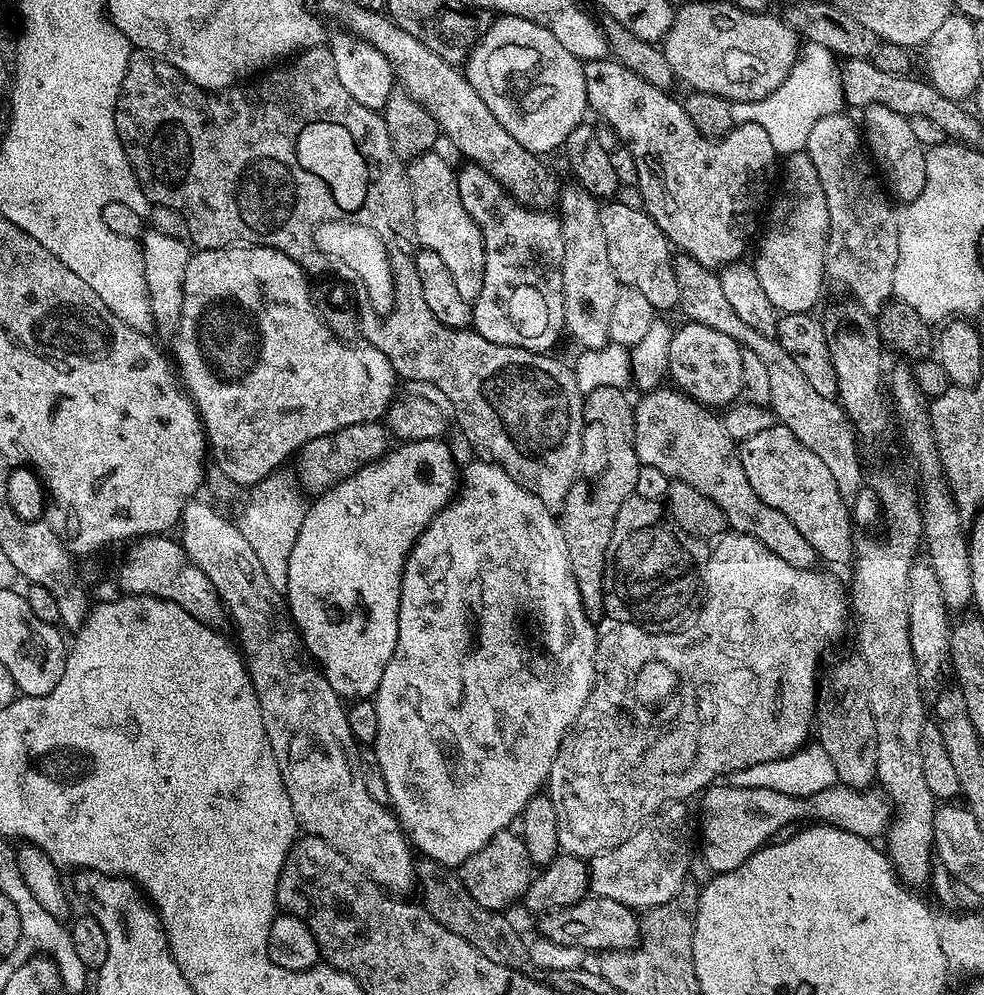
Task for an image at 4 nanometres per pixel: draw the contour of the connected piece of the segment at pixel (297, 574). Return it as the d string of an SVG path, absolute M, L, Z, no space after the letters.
M443 439L409 440L397 443L382 459L375 460L373 464L367 464L350 478L338 482L330 491L319 493L313 499L316 501L311 501L307 505L305 520L302 522L301 529L298 530L298 538L295 539L294 548L290 553L286 603L288 611L292 614L292 621L300 631L300 639L304 641L307 655L315 661L320 671L324 673L324 677L330 682L330 686L342 698L348 698L351 692L356 698L375 697L378 682L382 682L382 674L386 674L386 662L390 662L394 654L394 646L398 642L398 606L400 605L400 583L404 573L404 563L417 538L424 533L430 521L454 499L458 491L458 464L456 468L456 460L444 443Z

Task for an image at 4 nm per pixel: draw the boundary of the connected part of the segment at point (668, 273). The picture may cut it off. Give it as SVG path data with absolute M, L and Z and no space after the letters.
M604 202L600 204L600 217L602 218L602 231L606 237L606 251L610 253L610 266L614 266L614 274L617 280L625 288L639 290L648 301L650 306L657 310L664 308L675 309L680 302L678 294L678 278L674 274L674 256L670 251L667 236L664 231L650 219L643 207L632 204L612 204L616 202Z

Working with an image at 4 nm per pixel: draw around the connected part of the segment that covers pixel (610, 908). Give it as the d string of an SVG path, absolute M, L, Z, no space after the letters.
M589 894L577 904L543 913L539 920L543 939L562 946L578 946L593 954L635 948L640 939L640 916L627 904L605 896Z

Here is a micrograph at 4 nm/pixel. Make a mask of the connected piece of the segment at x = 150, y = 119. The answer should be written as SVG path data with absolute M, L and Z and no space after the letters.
M327 46L306 48L283 66L273 67L257 80L260 80L257 84L245 83L243 86L209 92L187 80L177 68L161 60L159 56L133 55L122 78L120 96L116 99L116 133L134 170L136 180L144 189L145 197L153 205L173 207L174 210L180 211L186 220L191 243L193 245L196 243L197 249L263 246L286 254L295 264L304 260L300 266L303 268L305 264L316 264L316 252L312 252L312 243L308 244L308 228L312 228L316 220L324 220L324 216L336 216L336 196L348 196L348 172L372 172L372 184L368 184L368 188L392 188L392 192L400 188L400 192L404 192L406 176L400 176L400 168L405 165L405 161L401 160L392 148L383 115L379 111L362 106L362 102L357 102L342 87L342 82L338 82L338 73L334 70L334 58Z

